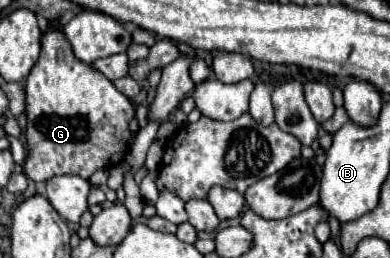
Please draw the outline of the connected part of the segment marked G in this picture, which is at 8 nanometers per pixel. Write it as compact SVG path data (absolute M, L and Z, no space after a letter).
M53 25L41 39L41 57L31 69L27 83L27 147L29 155L25 161L25 175L33 181L49 181L55 175L79 175L89 179L97 169L111 169L119 165L129 151L129 121L135 115L131 101L115 89L115 85L105 79L91 65L81 63L73 57L67 39Z

